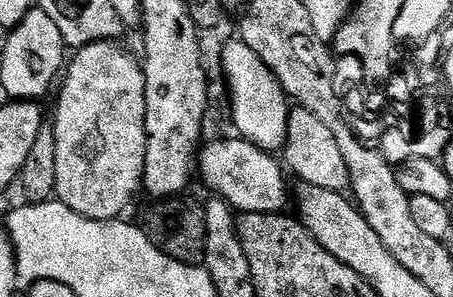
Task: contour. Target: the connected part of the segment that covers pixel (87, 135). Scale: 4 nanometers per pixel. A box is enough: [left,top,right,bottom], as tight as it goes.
[53,40,146,220]

